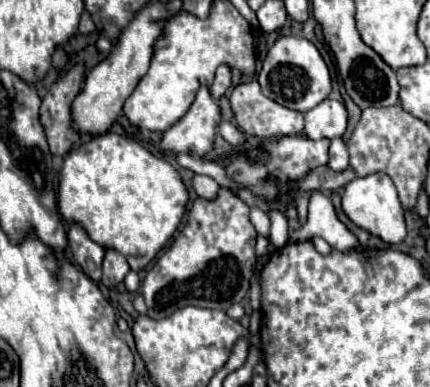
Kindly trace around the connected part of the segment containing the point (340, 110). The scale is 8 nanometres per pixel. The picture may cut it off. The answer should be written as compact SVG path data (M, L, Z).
M325 99L305 113L305 135L309 139L335 139L345 133L347 111L341 101Z

